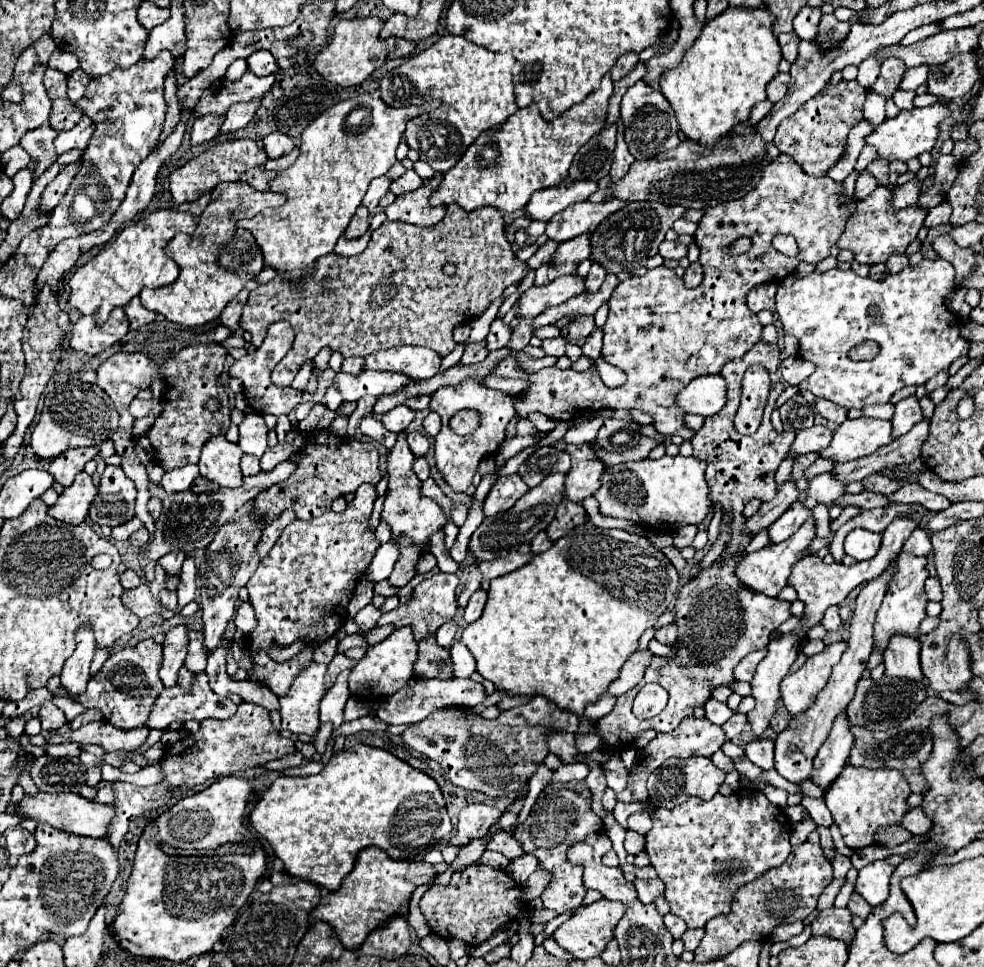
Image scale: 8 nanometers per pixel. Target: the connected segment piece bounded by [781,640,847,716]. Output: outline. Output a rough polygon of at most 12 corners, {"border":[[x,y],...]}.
{"border":[[847,642],[823,652],[781,682],[781,700],[797,716],[829,682]]}

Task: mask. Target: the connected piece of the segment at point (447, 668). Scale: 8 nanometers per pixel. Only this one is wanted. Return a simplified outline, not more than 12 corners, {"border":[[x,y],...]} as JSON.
{"border":[[435,634],[419,642],[413,674],[421,678],[453,678],[447,648]]}

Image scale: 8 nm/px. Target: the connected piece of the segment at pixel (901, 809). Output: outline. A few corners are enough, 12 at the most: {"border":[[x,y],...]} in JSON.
{"border":[[849,768],[825,802],[851,850],[901,824],[909,784],[897,770]]}

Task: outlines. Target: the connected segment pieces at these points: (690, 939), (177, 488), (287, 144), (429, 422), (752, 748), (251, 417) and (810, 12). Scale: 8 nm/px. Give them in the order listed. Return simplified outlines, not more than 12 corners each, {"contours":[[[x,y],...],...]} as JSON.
{"contours":[[[703,928],[687,930],[681,940],[685,950],[695,950],[701,942]],[[197,466],[165,472],[165,492],[185,492],[197,476]],[[283,132],[265,136],[263,150],[269,158],[281,158],[295,148]],[[429,412],[423,428],[429,436],[441,430],[441,418],[437,412]],[[755,738],[743,746],[761,770],[773,768],[773,740]],[[245,414],[239,446],[261,458],[269,428],[261,414]],[[805,6],[793,20],[801,40],[819,34],[821,10]]]}

